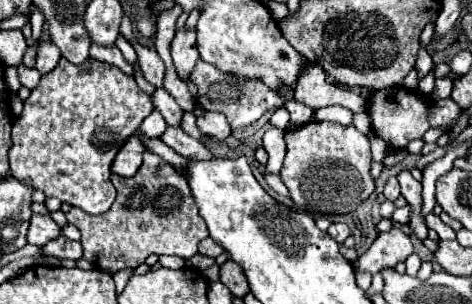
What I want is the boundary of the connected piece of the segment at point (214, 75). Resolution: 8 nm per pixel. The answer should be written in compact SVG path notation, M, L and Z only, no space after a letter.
M199 60L195 70L191 72L191 80L199 88L199 104L209 112L221 112L227 116L227 122L231 128L243 128L253 122L257 122L265 112L277 110L285 106L285 100L277 94L267 90L261 82L243 82L243 78L235 78L233 74L223 74L215 66Z

